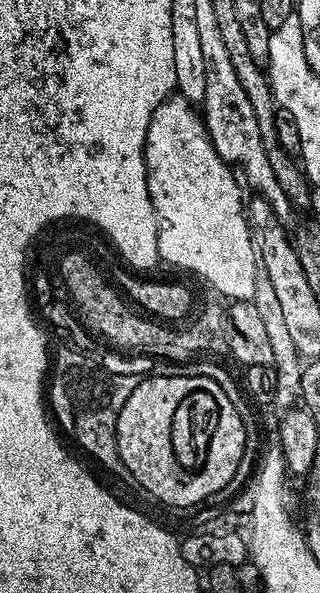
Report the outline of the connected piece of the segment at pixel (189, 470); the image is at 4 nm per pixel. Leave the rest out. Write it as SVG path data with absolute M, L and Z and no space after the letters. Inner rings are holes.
M169 375L145 376L130 394L130 399L116 411L118 455L128 469L128 477L136 480L152 497L176 509L188 509L209 500L215 492L226 487L246 447L246 431L238 411L222 387L210 378L178 378Z

